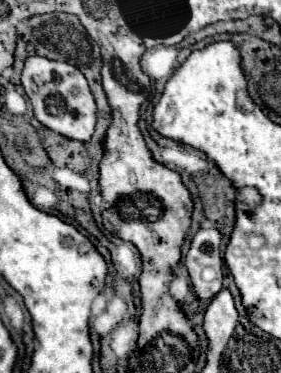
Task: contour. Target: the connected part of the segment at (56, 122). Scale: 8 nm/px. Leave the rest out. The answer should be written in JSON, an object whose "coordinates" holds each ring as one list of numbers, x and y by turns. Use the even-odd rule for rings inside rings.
{"coordinates":[[27,57,21,85,25,87,25,93,33,105,35,117,49,129,65,135,67,139,77,141,89,141,95,131,95,99,89,89,89,83,85,75,71,63,65,61,53,61,47,57],[53,103,57,103,57,109,53,111]]}

